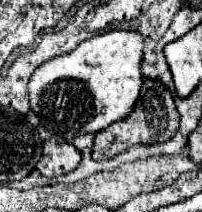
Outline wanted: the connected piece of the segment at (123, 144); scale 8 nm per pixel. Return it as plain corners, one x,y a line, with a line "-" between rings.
144,79
144,85
140,89
140,97
138,97
132,113
124,121
118,121
116,125
110,125
108,129
104,129
104,133
94,135
92,159
96,159
96,161
110,159
110,157
126,151
130,145
136,145
136,143
166,141
178,131
178,123
180,123
180,115
178,115
176,105
174,105
172,91
158,79

